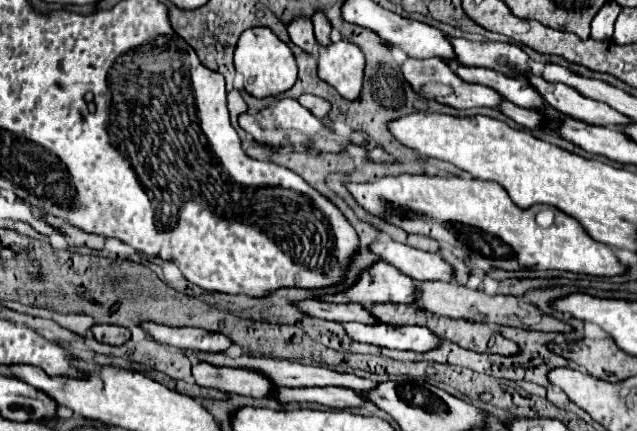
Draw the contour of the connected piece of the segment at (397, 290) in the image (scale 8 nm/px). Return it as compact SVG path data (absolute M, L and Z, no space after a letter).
M383 260L373 262L357 276L355 284L337 292L323 294L319 300L329 302L357 302L357 304L377 304L377 302L413 302L415 282L413 278L401 274L397 268L385 264Z

